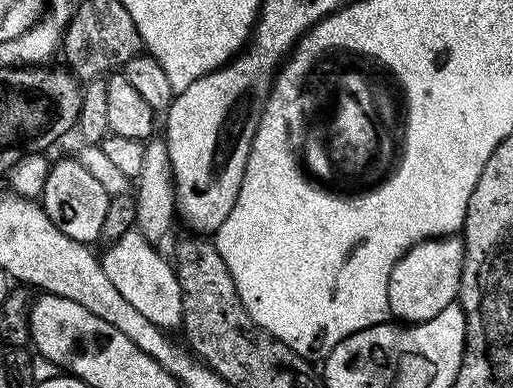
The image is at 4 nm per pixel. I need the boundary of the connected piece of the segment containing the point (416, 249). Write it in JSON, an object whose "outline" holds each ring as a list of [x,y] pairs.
{"outline":[[[460,236],[434,237],[413,245],[391,271],[387,287],[389,316],[401,323],[435,319],[443,307],[454,304],[461,291],[465,243]]]}

